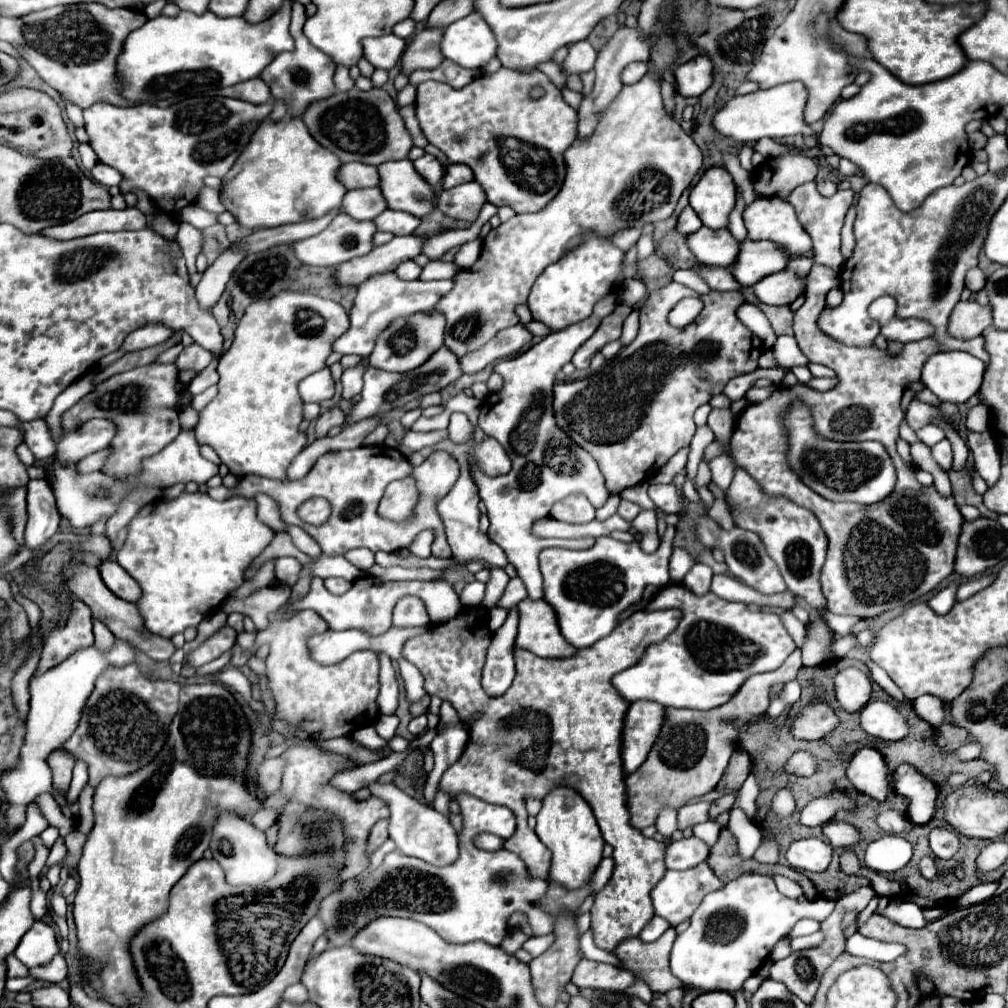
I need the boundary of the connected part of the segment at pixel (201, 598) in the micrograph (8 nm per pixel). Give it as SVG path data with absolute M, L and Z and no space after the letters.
M183 492L171 502L155 500L155 508L153 504L147 504L139 510L139 514L129 522L129 534L117 554L117 562L143 590L137 608L145 620L145 628L163 638L171 638L189 626L197 626L227 598L231 590L241 586L245 568L269 546L273 536L275 532L257 518L255 500L237 496L219 502L209 494Z

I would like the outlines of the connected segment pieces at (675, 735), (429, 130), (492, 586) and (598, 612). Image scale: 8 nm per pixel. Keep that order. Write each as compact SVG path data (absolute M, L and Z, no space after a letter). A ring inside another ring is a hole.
M795 650L781 668L765 674L751 676L735 698L719 708L701 712L701 710L677 710L667 708L665 726L649 752L645 764L627 776L627 792L629 792L629 808L631 808L631 824L639 830L655 824L661 808L669 806L679 810L691 798L705 794L705 790L713 790L721 780L731 754L735 752L735 744L739 738L739 728L745 726L751 718L765 714L769 706L769 688L773 684L785 684L797 678L801 668L801 650Z
M501 66L495 74L475 78L459 90L445 82L423 82L417 86L415 110L425 138L437 146L449 162L463 162L471 166L475 180L483 186L491 204L509 206L517 214L533 213L545 208L545 204L559 192L559 186L565 180L563 152L575 140L577 112L563 100L559 88L543 72L519 72ZM533 86L545 88L545 96L541 100L529 98L529 90Z
M491 568L491 580L487 582L487 592L485 592L485 598L481 600L481 608L485 610L491 610L497 606L497 602L501 600L503 596L503 590L509 582L509 576L501 570L501 568Z
M667 526L657 552L645 554L639 542L619 542L611 536L597 538L587 550L565 550L547 548L539 554L545 588L543 600L547 600L557 616L563 638L575 648L587 648L597 640L611 634L617 626L617 616L627 606L641 600L647 584L667 586L669 584L669 556L676 528Z

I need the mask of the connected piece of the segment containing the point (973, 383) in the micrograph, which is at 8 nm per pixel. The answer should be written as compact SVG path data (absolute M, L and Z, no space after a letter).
M937 352L921 374L921 382L941 400L963 404L979 392L985 364L969 352Z

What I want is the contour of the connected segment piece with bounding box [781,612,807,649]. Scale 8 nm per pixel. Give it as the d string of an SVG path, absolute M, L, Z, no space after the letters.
M783 612L783 614L781 614L781 620L783 620L785 628L791 632L796 647L801 649L806 639L807 626L801 624L801 622L791 614L791 612Z

